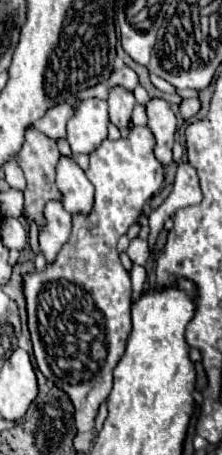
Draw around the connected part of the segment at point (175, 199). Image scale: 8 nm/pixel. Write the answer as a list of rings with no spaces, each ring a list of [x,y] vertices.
[[[187,163],[185,165],[179,165],[177,167],[177,173],[175,173],[173,191],[149,215],[149,249],[153,251],[155,237],[163,229],[163,223],[165,223],[167,217],[171,217],[181,207],[189,207],[189,205],[201,203],[201,199],[203,199],[203,195],[201,195],[201,189],[199,189],[197,171],[191,165],[187,165]]]

